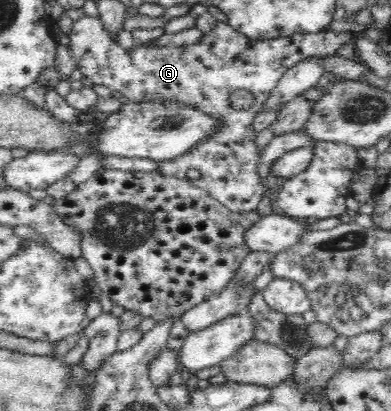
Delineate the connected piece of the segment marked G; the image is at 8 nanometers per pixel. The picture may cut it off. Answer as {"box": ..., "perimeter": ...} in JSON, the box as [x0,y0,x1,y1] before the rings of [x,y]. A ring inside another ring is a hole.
{"box":[69,16,355,214],"perimeter":[[[85,16],[72,25],[69,48],[81,74],[87,76],[92,84],[117,90],[133,103],[142,104],[157,102],[157,100],[173,100],[173,103],[189,105],[189,107],[218,120],[216,133],[213,133],[204,141],[199,141],[185,154],[157,162],[158,170],[165,176],[175,176],[181,180],[189,181],[193,186],[210,191],[210,194],[219,202],[225,204],[229,210],[240,214],[247,212],[247,210],[256,210],[261,198],[267,192],[267,186],[258,173],[258,160],[264,148],[258,149],[255,145],[258,132],[253,130],[253,119],[259,112],[263,111],[263,106],[265,106],[270,92],[290,68],[298,65],[305,58],[309,58],[309,56],[331,57],[354,39],[355,33],[333,32],[326,29],[321,30],[321,32],[313,32],[313,34],[293,34],[293,36],[271,40],[250,40],[247,36],[236,32],[227,21],[219,21],[215,24],[214,30],[211,30],[209,35],[205,35],[199,44],[188,46],[148,46],[148,44],[143,44],[135,45],[134,49],[128,52],[123,50],[115,39],[105,31],[103,23],[98,17]],[[235,90],[248,90],[253,94],[255,102],[249,110],[235,110],[230,106],[231,92],[235,92]],[[189,168],[199,170],[201,178],[190,179],[187,177]]]}

